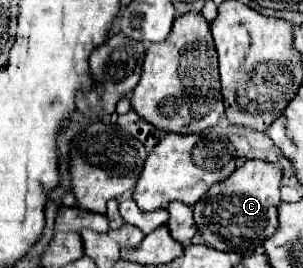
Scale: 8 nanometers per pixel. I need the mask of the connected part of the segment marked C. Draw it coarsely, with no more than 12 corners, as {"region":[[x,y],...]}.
{"region":[[248,160],[194,206],[204,240],[256,252],[276,234],[282,168]]}

